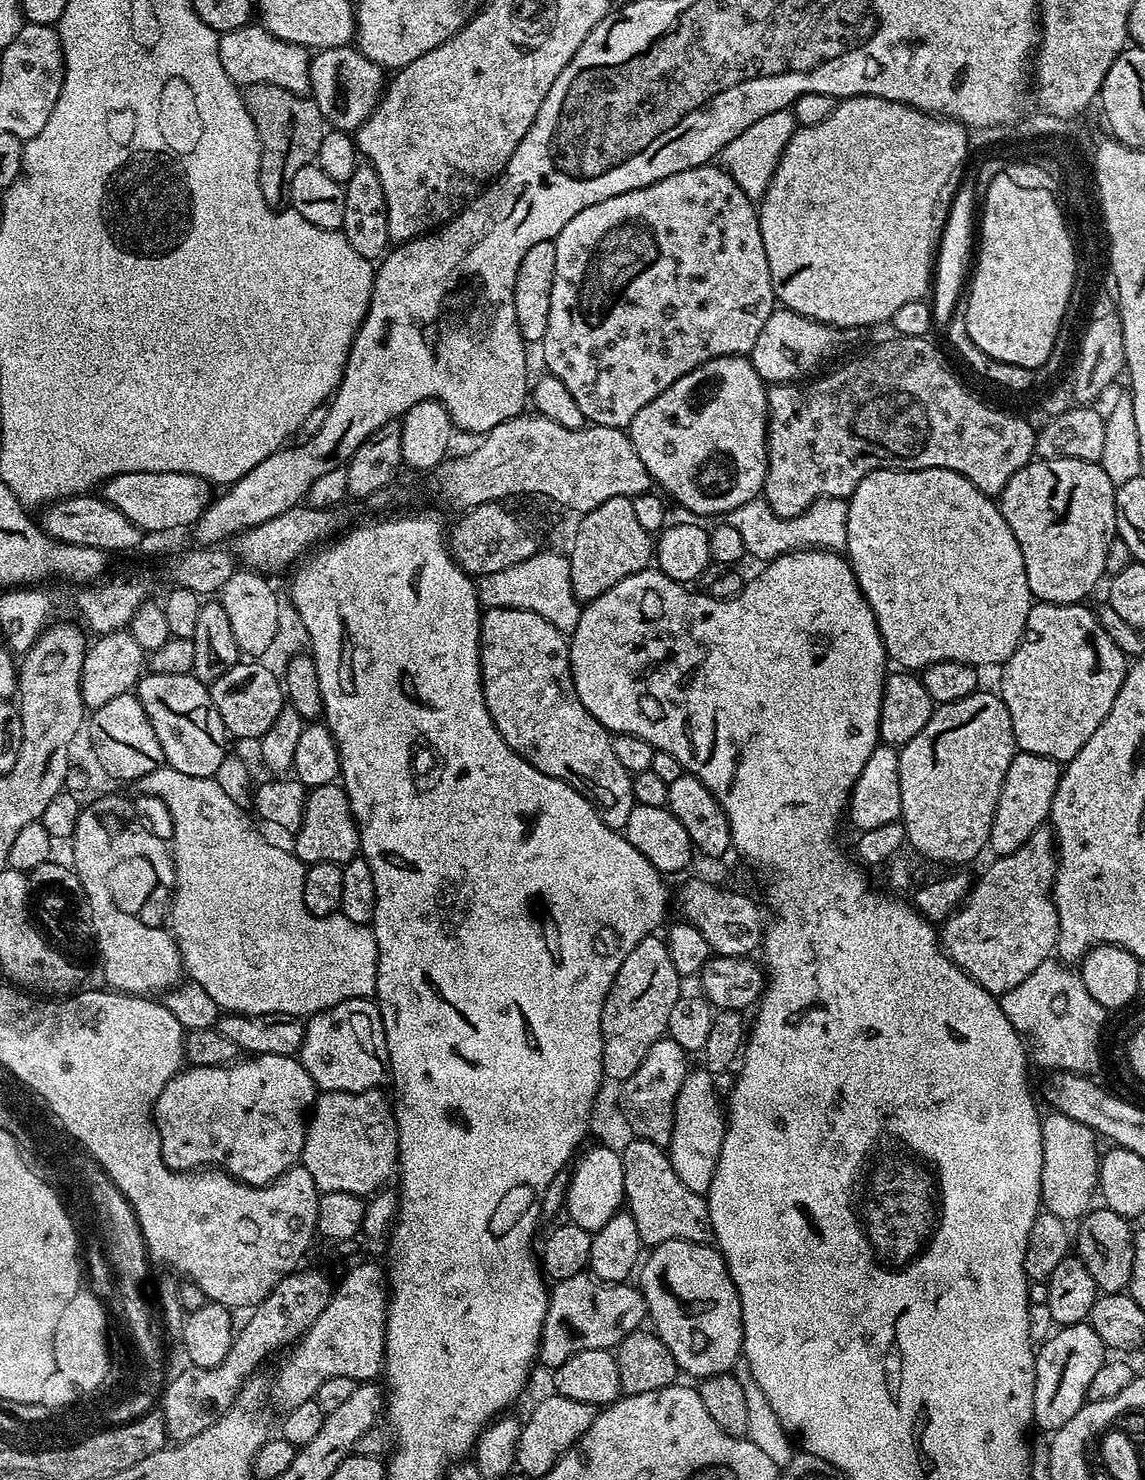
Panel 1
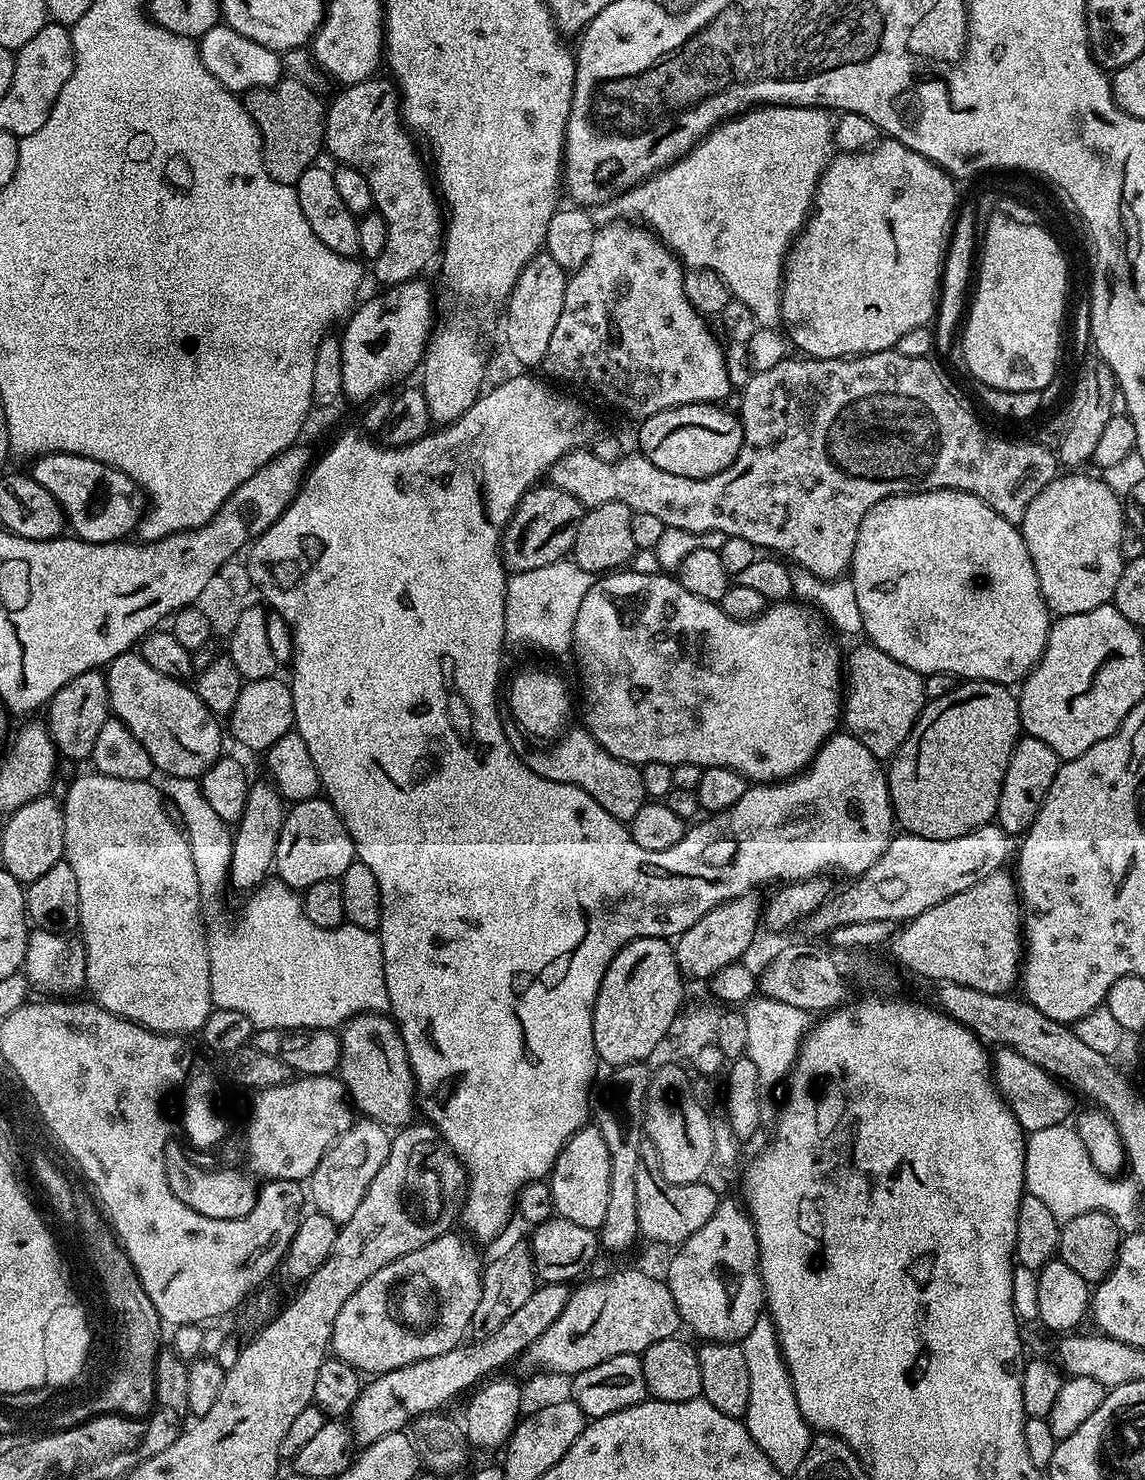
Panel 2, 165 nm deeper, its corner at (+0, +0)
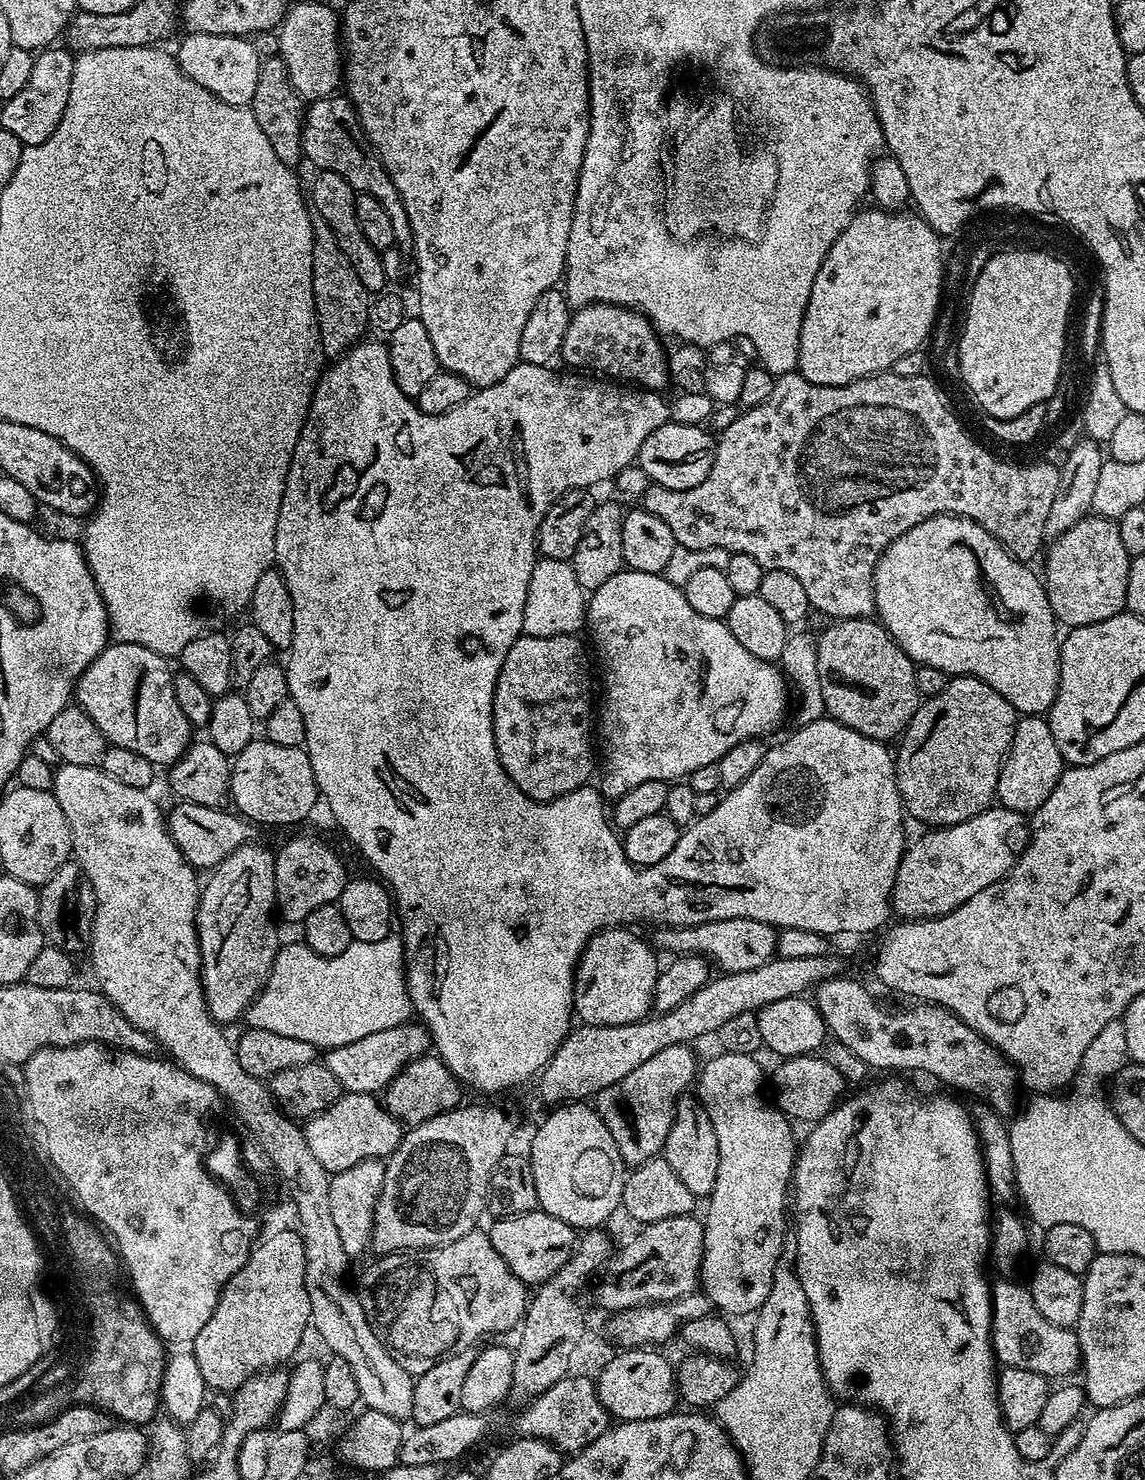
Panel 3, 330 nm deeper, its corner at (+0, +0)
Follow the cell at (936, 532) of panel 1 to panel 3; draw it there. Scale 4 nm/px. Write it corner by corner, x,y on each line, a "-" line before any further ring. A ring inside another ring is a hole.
935,516
926,522
918,522
906,534
902,534
880,555
878,566
874,570
874,598
876,599
875,615
889,634
902,646
902,650
907,654
912,663
919,666
934,666
934,670
947,672
949,677
973,676
982,682
989,684
1010,706
1014,706
1017,713
1026,716
1038,716
1047,713
1048,707
1054,702
1058,682
1060,681
1060,640
1056,636
1058,621
1052,612
1048,589
1041,577
1031,572
1029,565
1025,561
1017,560
1004,549
1003,544
994,538
978,522
966,519
965,516

